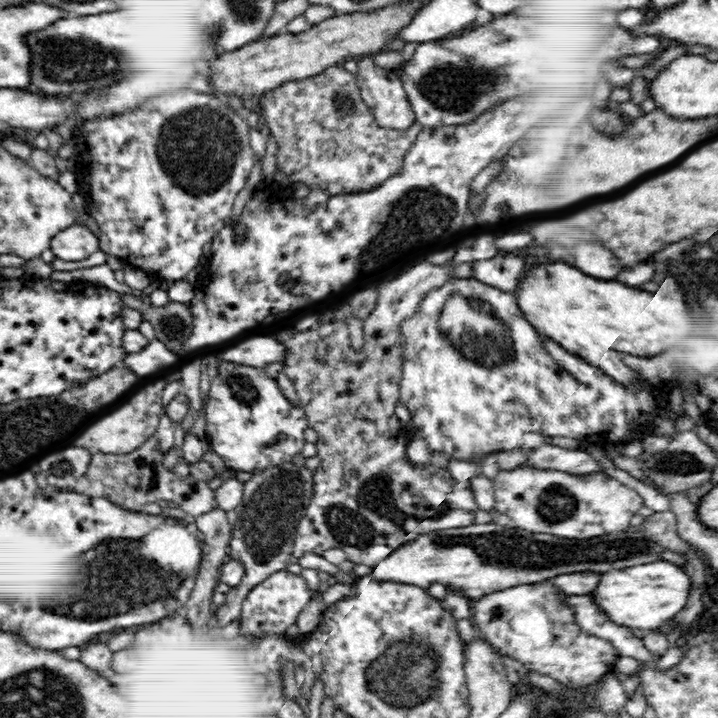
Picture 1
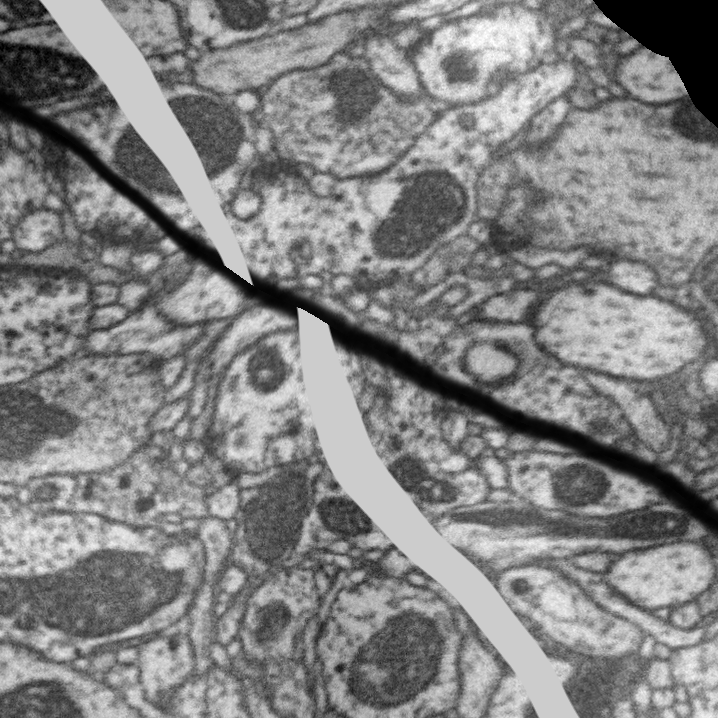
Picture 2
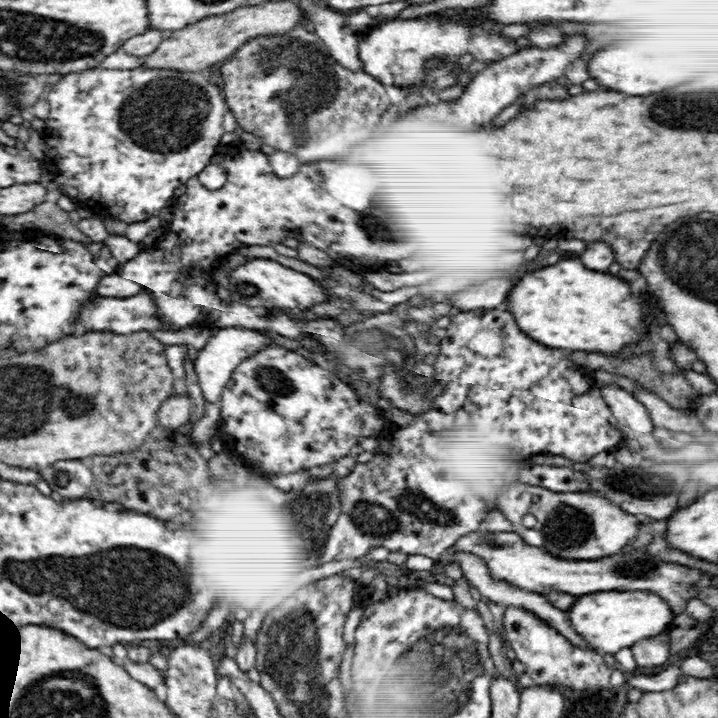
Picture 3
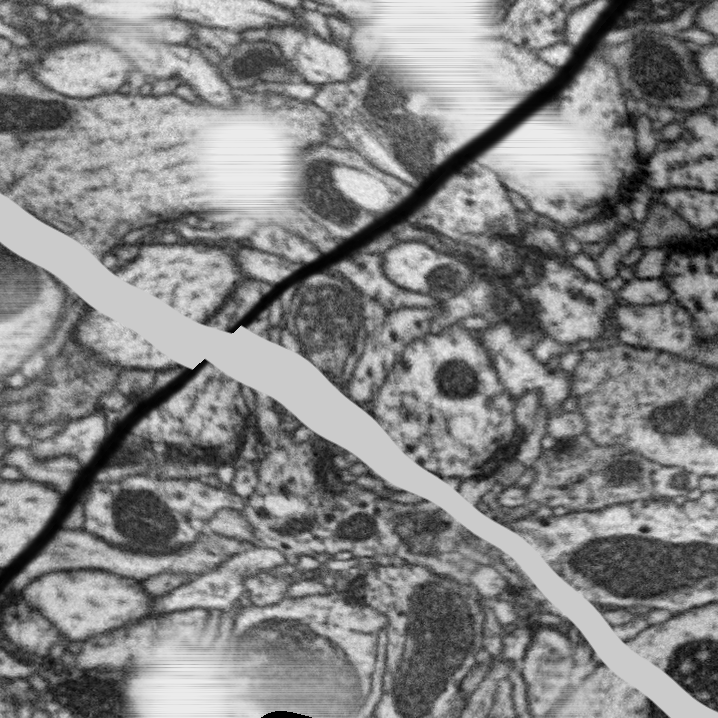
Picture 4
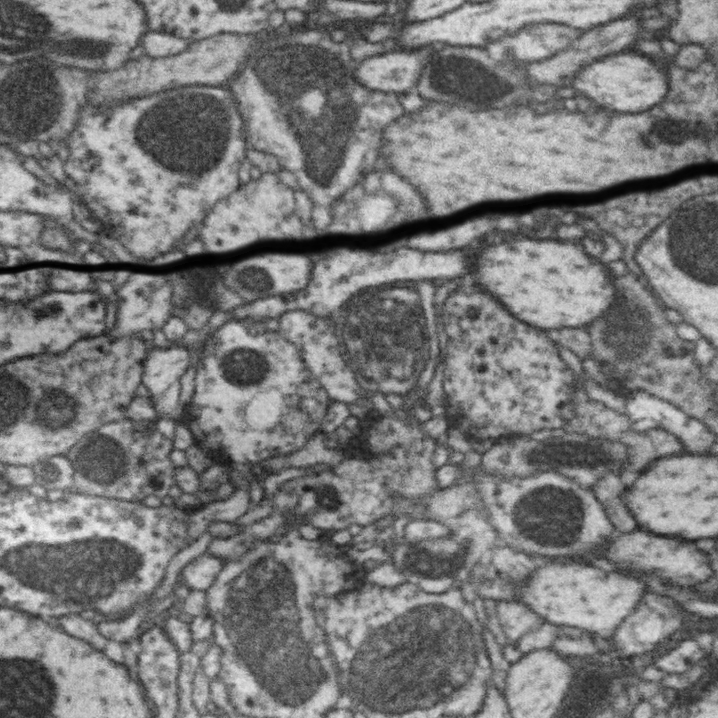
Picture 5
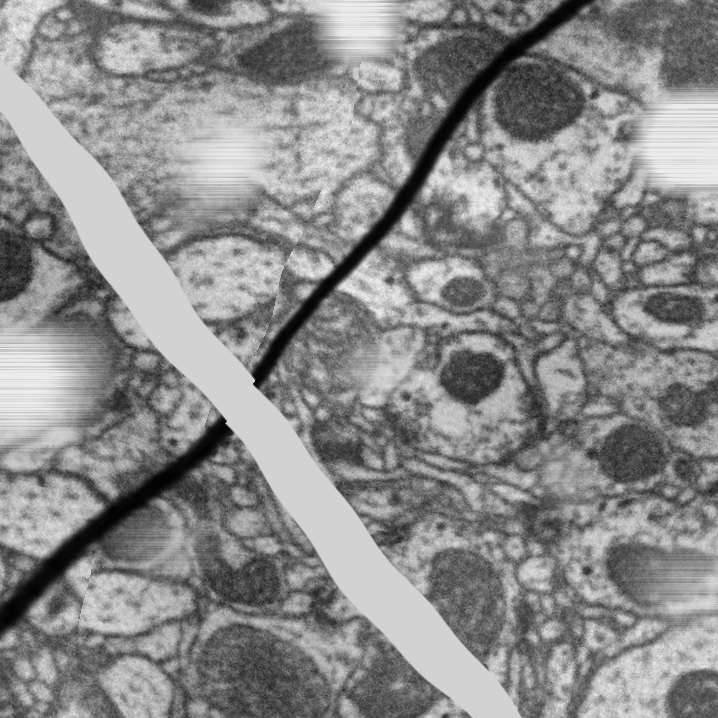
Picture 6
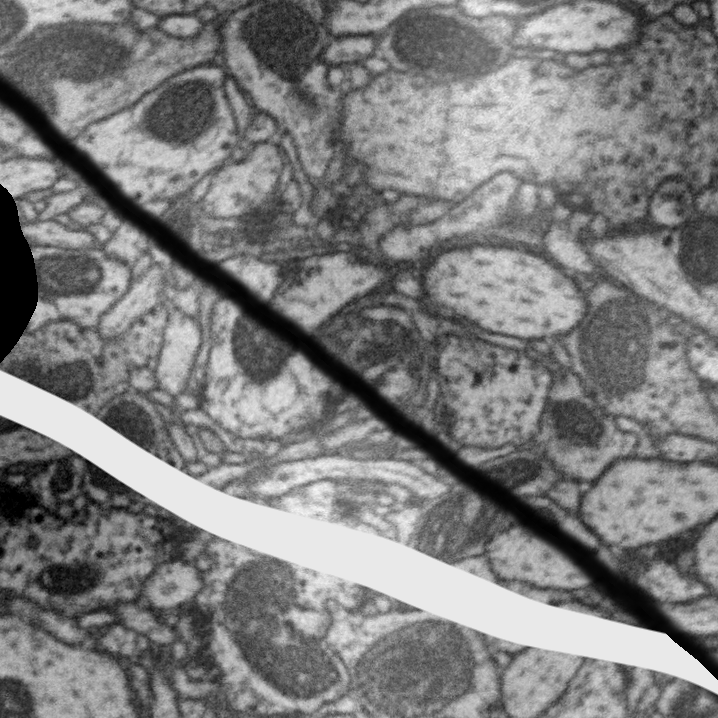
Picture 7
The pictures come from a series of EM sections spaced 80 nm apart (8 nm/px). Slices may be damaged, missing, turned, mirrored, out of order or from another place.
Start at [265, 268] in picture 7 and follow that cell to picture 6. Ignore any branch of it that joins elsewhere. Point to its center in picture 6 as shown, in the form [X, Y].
[457, 284]

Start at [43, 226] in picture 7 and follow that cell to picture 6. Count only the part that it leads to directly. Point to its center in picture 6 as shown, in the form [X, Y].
[673, 271]

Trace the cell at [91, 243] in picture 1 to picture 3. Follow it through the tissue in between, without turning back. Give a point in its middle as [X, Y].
[15, 200]

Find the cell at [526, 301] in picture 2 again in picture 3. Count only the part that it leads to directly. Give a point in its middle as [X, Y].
[490, 295]

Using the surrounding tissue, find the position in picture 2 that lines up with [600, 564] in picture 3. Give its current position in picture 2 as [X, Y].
[623, 521]

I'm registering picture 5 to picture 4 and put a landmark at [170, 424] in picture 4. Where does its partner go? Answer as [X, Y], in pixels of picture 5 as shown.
[521, 413]

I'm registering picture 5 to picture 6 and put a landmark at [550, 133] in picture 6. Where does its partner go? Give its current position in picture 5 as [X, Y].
[167, 161]

